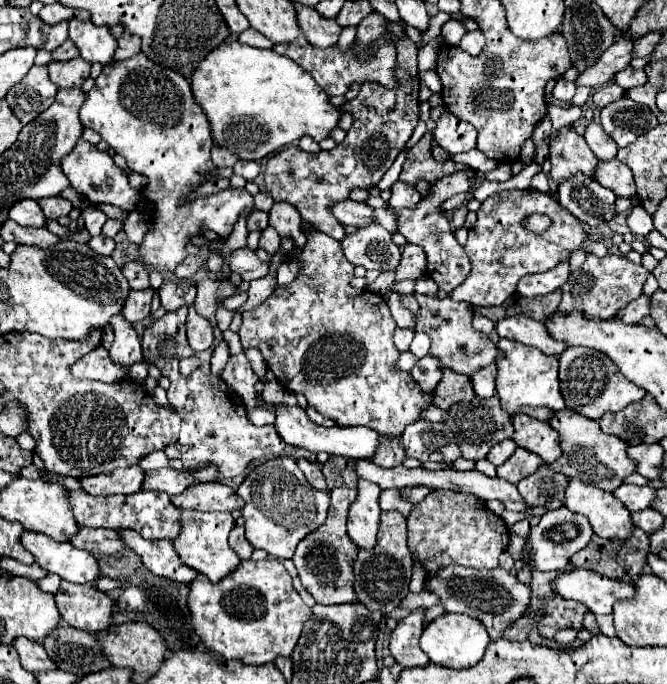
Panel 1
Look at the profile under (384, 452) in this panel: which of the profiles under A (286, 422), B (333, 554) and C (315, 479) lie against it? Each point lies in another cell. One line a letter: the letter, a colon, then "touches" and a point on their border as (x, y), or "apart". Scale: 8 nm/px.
A: touches (377, 447)
B: apart
C: apart

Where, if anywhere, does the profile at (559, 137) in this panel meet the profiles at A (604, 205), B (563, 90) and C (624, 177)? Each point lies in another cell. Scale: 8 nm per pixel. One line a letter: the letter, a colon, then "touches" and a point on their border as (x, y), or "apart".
A: touches (575, 175)
B: apart
C: touches (595, 169)

